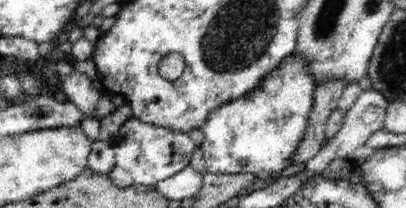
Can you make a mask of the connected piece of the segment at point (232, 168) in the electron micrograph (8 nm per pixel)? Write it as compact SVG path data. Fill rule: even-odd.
M292 53L257 84L255 91L211 110L201 128L204 139L200 147L207 172L253 174L269 181L288 168L290 156L304 138L316 87L308 61Z

